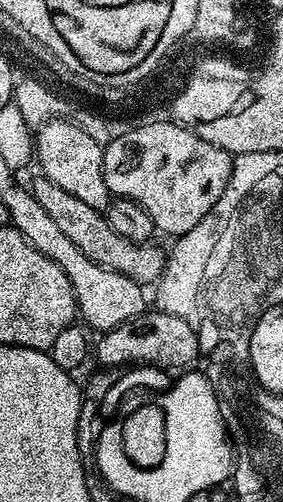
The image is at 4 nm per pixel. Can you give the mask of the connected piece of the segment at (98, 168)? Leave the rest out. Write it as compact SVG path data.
M57 118L46 121L35 129L34 132L34 156L38 161L40 159L39 171L47 180L62 186L69 194L74 194L74 198L82 198L86 206L94 206L97 210L104 210L108 207L110 193L106 186L104 177L104 148L101 144L90 138L90 135L79 123Z

